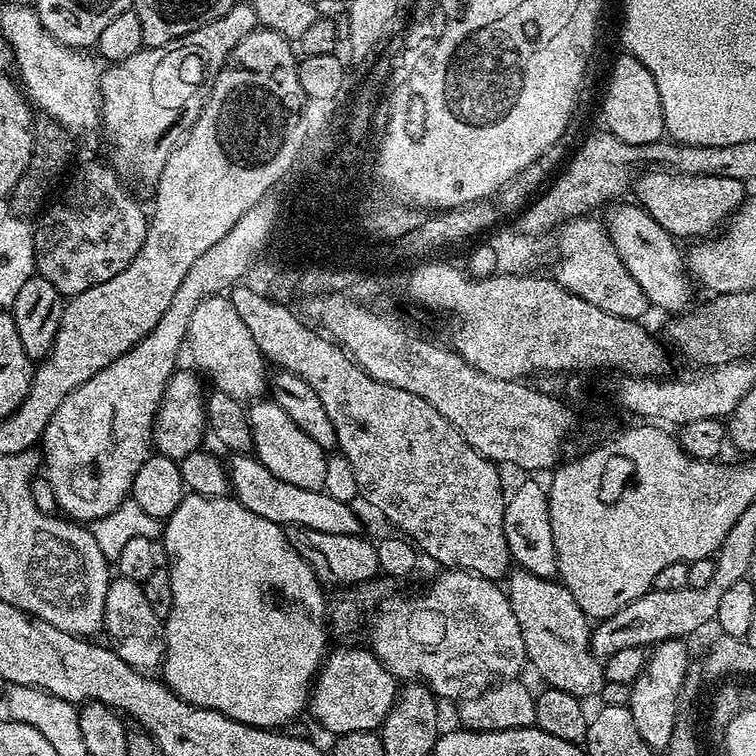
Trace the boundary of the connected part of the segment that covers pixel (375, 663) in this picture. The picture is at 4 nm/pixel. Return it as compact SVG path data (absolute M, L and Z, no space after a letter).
M340 646L340 649L329 651L325 655L324 663L320 665L319 672L312 686L308 698L307 711L325 728L332 732L333 737L354 734L355 732L376 732L384 723L386 714L390 714L392 703L396 701L398 681L392 675L391 670L382 663L367 647L348 648L352 646Z

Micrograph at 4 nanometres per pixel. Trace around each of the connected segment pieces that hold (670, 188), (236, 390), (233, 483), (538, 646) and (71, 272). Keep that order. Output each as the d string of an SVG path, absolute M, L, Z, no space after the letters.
M645 170L636 177L635 188L635 203L648 212L650 218L654 218L658 226L662 226L662 230L677 238L711 237L733 212L739 210L746 199L745 181L738 178L678 174L671 170Z
M227 295L207 296L198 310L194 310L190 317L186 348L192 351L192 360L197 364L195 367L201 373L209 372L219 391L241 402L255 402L265 395L270 384L269 369L264 369L265 358L258 350L255 336L246 330L246 322L242 322Z
M236 454L227 461L228 482L231 495L250 514L258 514L258 518L266 518L266 522L274 522L281 526L295 526L310 530L323 530L325 534L357 535L361 531L360 520L356 517L355 507L344 503L321 490L302 490L302 486L294 486L290 482L282 482L275 474L270 474L266 466L252 454Z
M523 570L509 571L506 591L510 610L518 618L522 630L524 654L533 668L549 688L566 690L581 698L595 697L605 684L604 665L592 652L592 628L590 618L574 602L574 594L555 579L543 580L538 574Z
M90 162L84 165L72 178L67 181L68 186L65 188L62 196L55 202L55 200L43 211L43 214L37 219L35 223L33 233L34 233L34 256L35 256L35 269L37 273L46 278L55 289L58 289L62 296L71 298L77 296L77 294L82 293L84 290L88 290L92 286L100 285L104 281L108 281L118 274L129 265L138 254L138 250L142 248L145 242L145 236L148 233L148 221L145 209L144 212L141 206L138 204L137 200L128 195L125 187L127 185L123 182L123 179L119 176L111 165L107 163L100 164L98 162Z

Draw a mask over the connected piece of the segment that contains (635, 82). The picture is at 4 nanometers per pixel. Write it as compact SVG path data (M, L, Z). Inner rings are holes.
M620 54L613 62L612 69L608 72L608 85L604 88L603 127L622 138L622 142L631 144L653 144L665 139L662 98L658 98L654 74L650 74L650 70L646 70L638 58Z

